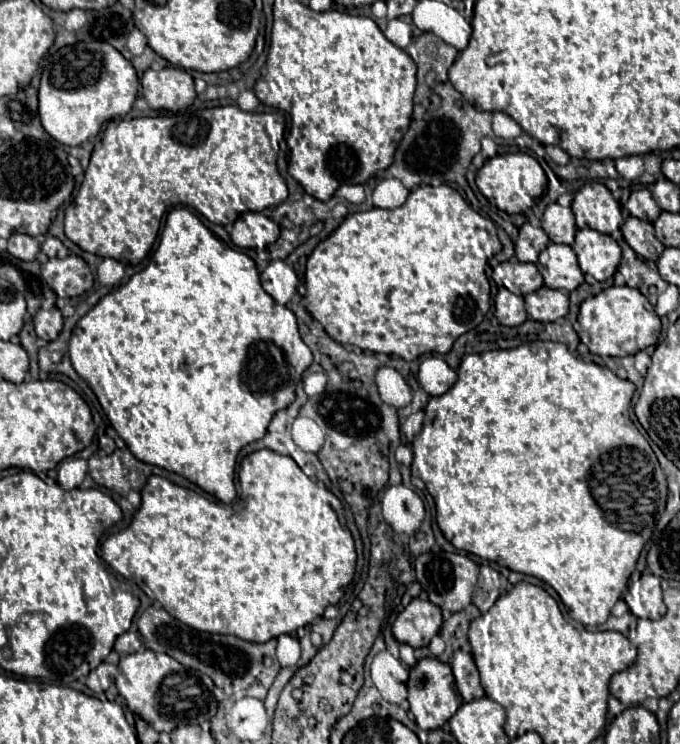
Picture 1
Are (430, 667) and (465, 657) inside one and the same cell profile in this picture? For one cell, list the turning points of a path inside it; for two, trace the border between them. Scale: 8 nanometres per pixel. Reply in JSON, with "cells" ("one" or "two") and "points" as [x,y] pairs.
{"cells":"two","points":[[449,662],[451,670],[453,671],[453,676],[455,677],[457,690],[459,691],[459,694],[463,697],[464,702]]}

